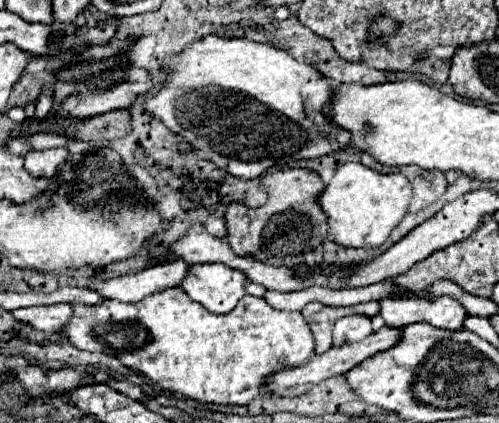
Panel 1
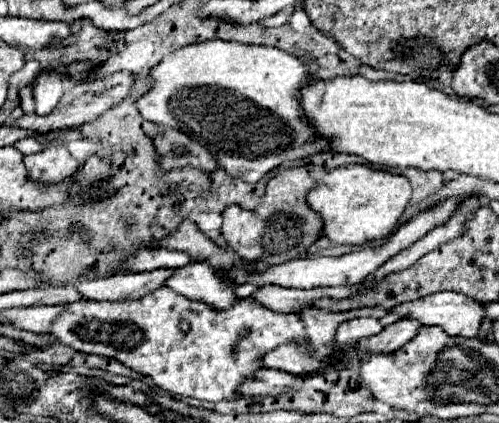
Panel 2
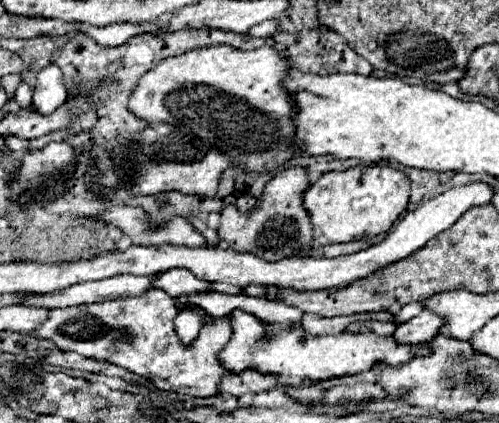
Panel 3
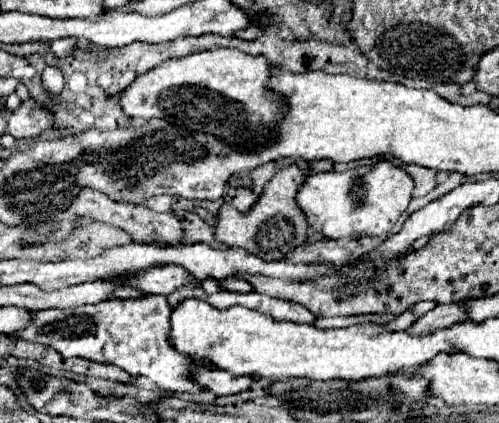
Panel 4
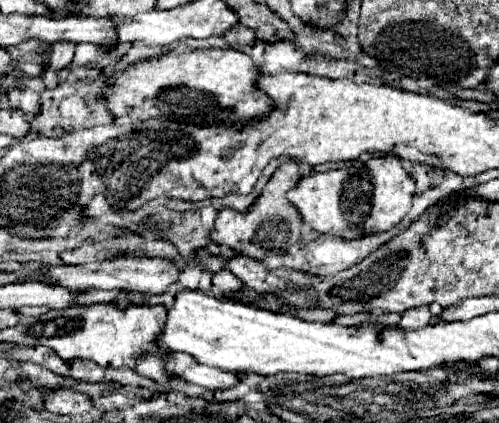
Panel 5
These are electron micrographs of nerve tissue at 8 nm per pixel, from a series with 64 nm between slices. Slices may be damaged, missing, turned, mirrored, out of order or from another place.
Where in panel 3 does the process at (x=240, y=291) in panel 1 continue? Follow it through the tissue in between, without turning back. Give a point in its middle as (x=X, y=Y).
(x=176, y=282)

